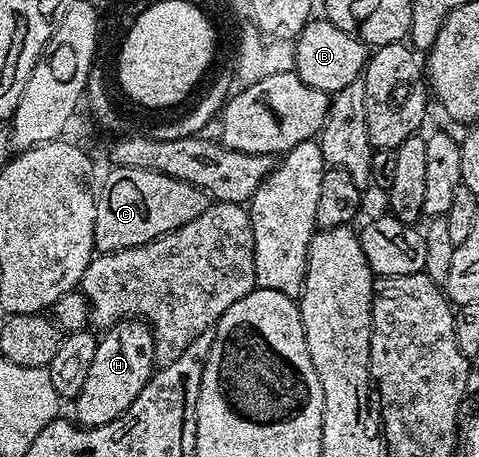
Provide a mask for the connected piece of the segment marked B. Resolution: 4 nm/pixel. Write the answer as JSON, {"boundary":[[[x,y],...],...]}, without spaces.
{"boundary":[[[326,19],[316,20],[309,20],[304,30],[295,38],[294,72],[300,76],[302,83],[331,95],[342,91],[342,87],[350,87],[350,83],[361,80],[364,67],[368,63],[370,49],[354,35],[346,31],[338,31],[334,23]]]}

